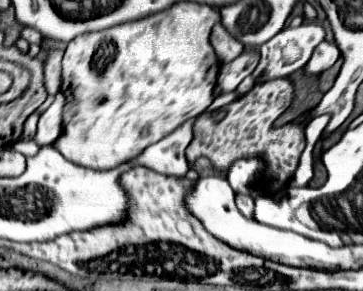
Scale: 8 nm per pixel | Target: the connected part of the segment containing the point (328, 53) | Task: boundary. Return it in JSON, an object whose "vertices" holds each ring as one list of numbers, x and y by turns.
{"vertices":[[322,41,316,49,314,49,314,55,310,59,310,63,306,63,306,71,310,75,318,75,326,69,330,69,336,61,340,59,340,49,336,43,330,43,330,41]]}

